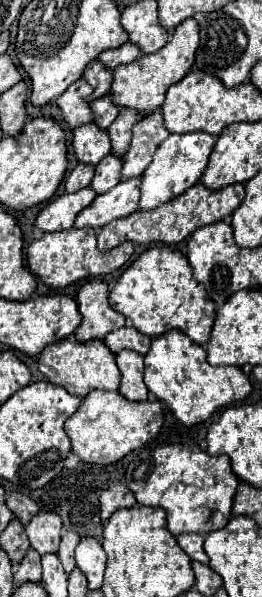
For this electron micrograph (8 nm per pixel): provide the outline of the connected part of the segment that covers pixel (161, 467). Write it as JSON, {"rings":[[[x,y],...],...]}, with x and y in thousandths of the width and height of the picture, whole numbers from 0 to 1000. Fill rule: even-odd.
{"rings":[[[634,744],[603,750],[542,750],[511,760],[481,784],[473,807],[519,831],[527,844],[611,848],[641,861],[641,888],[679,898],[702,891],[794,894],[870,878],[885,864],[885,838],[916,811],[885,791],[870,764],[802,764],[756,747]]]}

